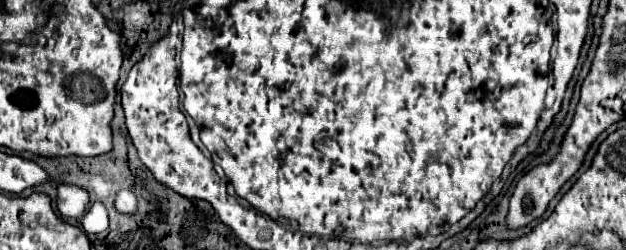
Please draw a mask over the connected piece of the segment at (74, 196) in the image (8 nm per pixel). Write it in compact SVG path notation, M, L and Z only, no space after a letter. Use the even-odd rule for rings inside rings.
M61 183L59 185L59 213L63 217L80 218L86 211L86 206L89 203L87 191L77 185L67 185Z

